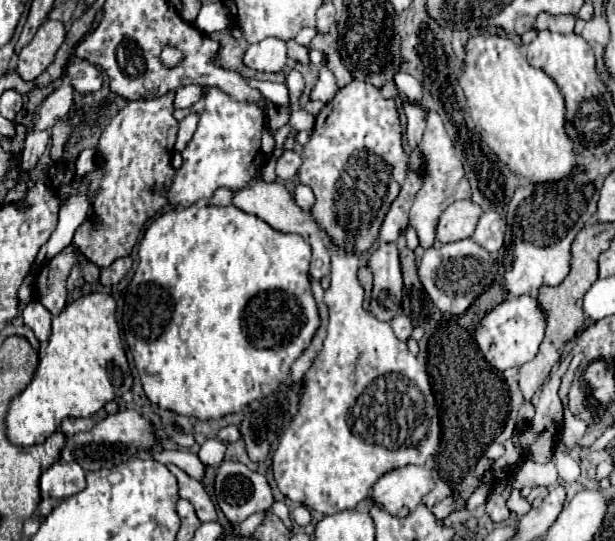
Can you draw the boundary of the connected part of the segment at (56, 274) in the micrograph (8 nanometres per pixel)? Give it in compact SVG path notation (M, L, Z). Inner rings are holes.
M72 244L66 246L52 260L48 260L46 264L42 264L40 270L38 270L38 274L36 274L36 284L34 284L36 300L40 300L42 306L52 316L58 316L64 310L64 306L66 306L66 298L68 298L66 278L68 278L72 266L76 266L76 264L88 264L88 280L94 282L94 274L96 274L96 282L98 282L100 268L94 262L90 262Z

